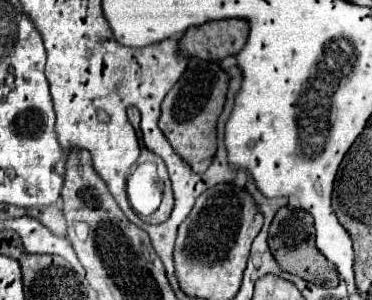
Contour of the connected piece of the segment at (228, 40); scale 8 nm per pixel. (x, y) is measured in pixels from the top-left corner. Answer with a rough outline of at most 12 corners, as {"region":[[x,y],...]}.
{"region":[[247,19],[189,27],[179,49],[199,59],[237,55],[249,37]]}

